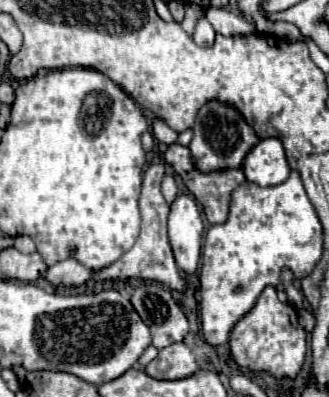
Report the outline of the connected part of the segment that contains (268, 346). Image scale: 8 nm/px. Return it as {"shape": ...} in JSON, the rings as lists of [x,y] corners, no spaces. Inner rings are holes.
{"shape":[[[266,287],[256,305],[230,331],[232,359],[250,371],[270,373],[272,377],[296,379],[306,357],[306,331],[298,323],[298,313],[292,305],[280,303],[274,287]]]}

